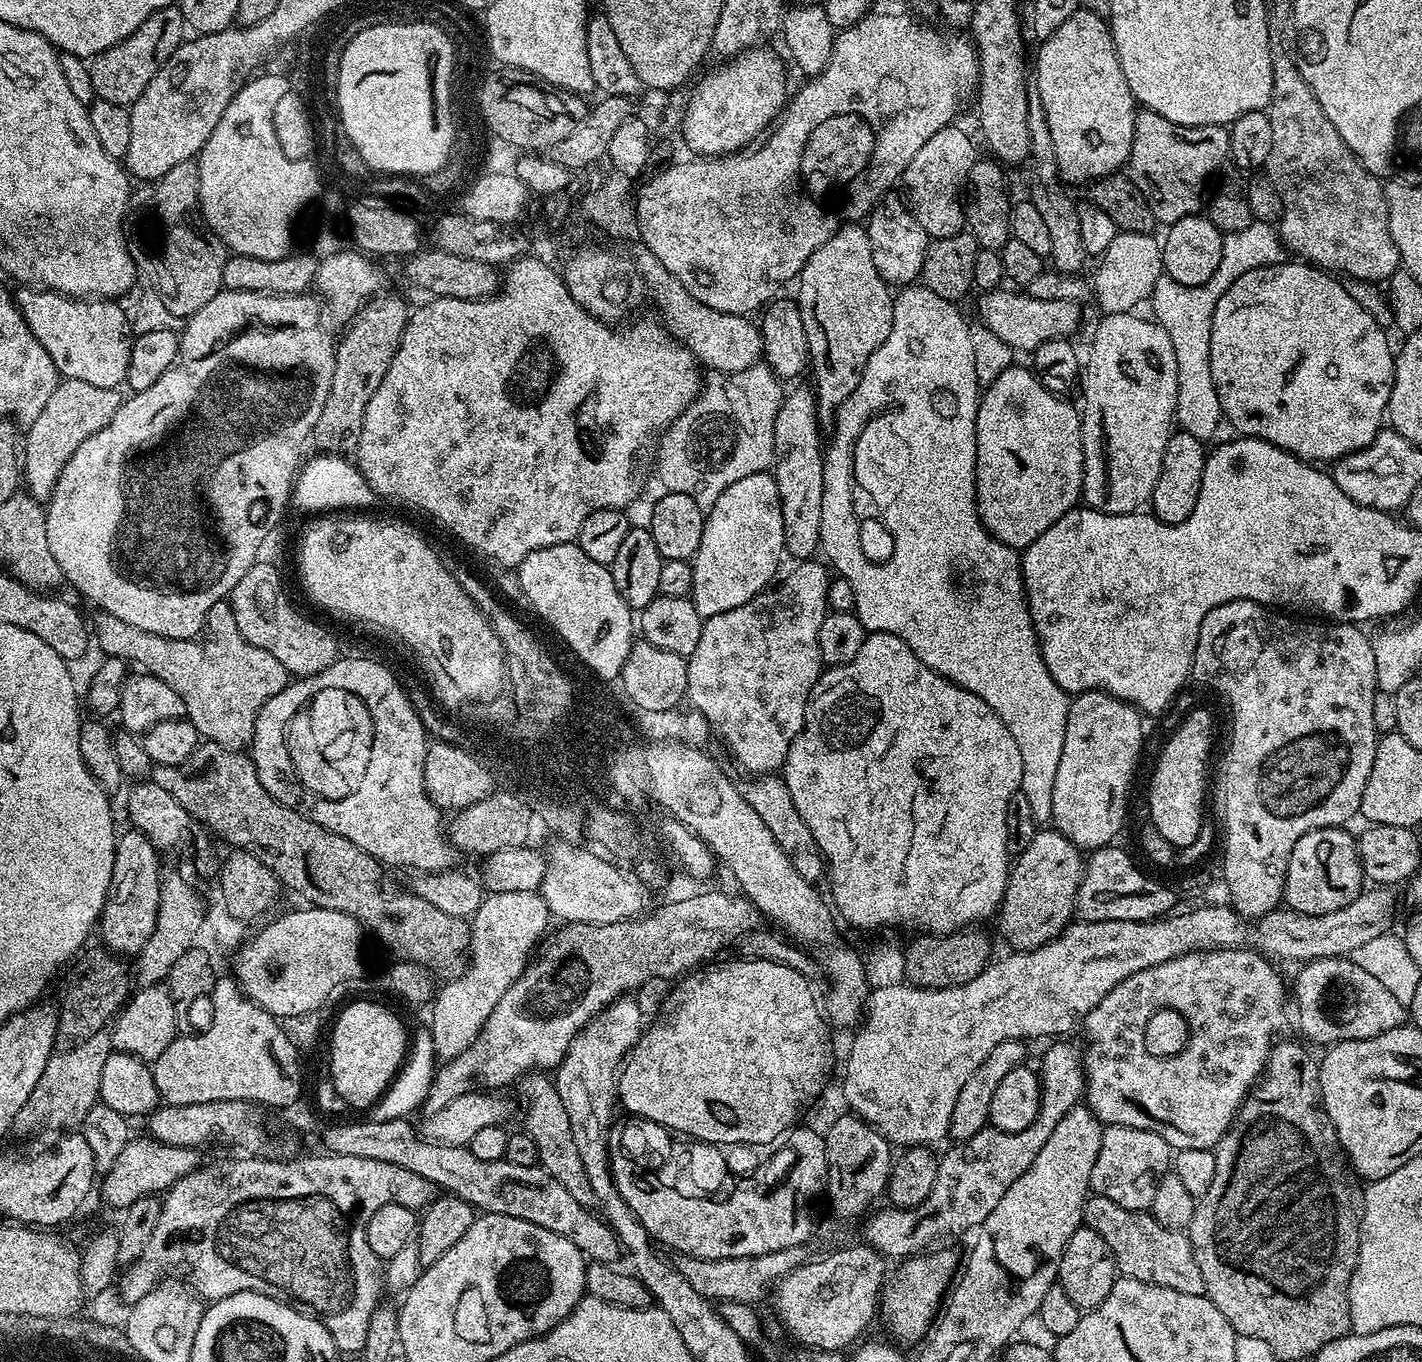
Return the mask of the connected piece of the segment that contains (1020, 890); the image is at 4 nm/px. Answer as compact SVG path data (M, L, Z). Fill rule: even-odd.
M1038 830L1034 834L1030 846L1026 846L1026 850L1019 852L1011 865L1004 900L1000 903L998 913L1000 932L1004 935L1005 942L1009 944L1009 949L1029 952L1040 948L1044 944L1049 944L1051 940L1055 940L1068 927L1076 911L1076 895L1080 880L1084 877L1085 863L1081 849L1076 848L1074 842L1070 842L1062 833L1055 830L1049 830L1049 832Z

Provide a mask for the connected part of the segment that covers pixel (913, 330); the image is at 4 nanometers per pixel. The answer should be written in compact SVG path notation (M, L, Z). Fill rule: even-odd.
M904 286L895 293L892 301L892 329L890 330L890 338L886 338L886 342L882 342L882 346L878 346L878 350L874 350L874 354L870 354L870 362L866 362L866 370L862 374L862 378L858 382L858 386L854 390L854 394L850 394L850 398L846 398L846 402L836 411L834 417L834 431L839 436L856 436L858 428L865 429L866 424L870 422L875 415L878 415L878 406L882 406L882 414L892 413L892 400L924 400L926 402L926 416L912 416L912 440L910 444L914 446L914 464L916 468L924 468L924 464L928 464L928 472L920 472L920 480L924 480L924 488L932 488L932 484L928 486L928 480L934 480L934 484L940 484L940 488L944 488L944 492L948 492L948 488L952 488L952 496L956 496L956 520L952 520L952 528L956 528L956 540L952 540L952 544L956 544L956 552L948 554L944 548L932 548L932 544L924 544L924 548L928 548L928 564L924 564L924 576L928 576L928 580L900 580L900 572L896 572L896 576L892 576L892 580L888 580L888 584L892 584L892 588L888 588L888 592L884 592L884 568L880 568L880 572L876 572L876 568L872 568L874 560L868 560L866 557L857 552L857 537L856 526L852 521L852 510L849 504L848 497L848 448L852 444L852 438L830 438L830 448L832 448L832 460L830 456L830 502L824 505L824 528L820 531L820 552L823 559L827 561L833 569L837 568L839 575L850 582L850 587L853 591L853 602L855 604L854 611L856 617L862 622L865 633L871 634L874 632L885 632L886 634L894 634L898 638L902 638L902 642L906 642L906 646L910 646L910 650L914 650L914 654L926 666L930 666L930 670L934 670L940 676L944 676L948 680L953 680L958 686L962 686L966 690L970 690L970 694L978 694L978 698L982 698L982 702L986 702L986 706L990 706L990 710L994 710L994 714L998 714L998 718L1002 718L1002 722L1006 726L1006 730L1010 730L1010 734L1014 734L1014 742L1018 742L1018 750L1022 750L1022 782L1020 783L1020 791L1026 794L1026 799L1030 801L1030 811L1033 812L1037 822L1051 821L1052 811L1054 810L1054 778L1058 775L1058 761L1062 759L1062 742L1066 742L1066 714L1068 713L1068 705L1070 703L1069 693L1062 690L1062 686L1058 686L1058 682L1054 682L1054 678L1050 678L1050 670L1046 670L1046 662L1042 658L1040 648L1034 648L1034 638L1036 634L1024 632L1018 634L1018 628L1012 620L1014 612L1012 610L1022 610L1022 602L1018 600L1018 592L1016 598L1008 592L1000 592L1000 588L996 586L994 578L984 578L975 584L974 592L969 594L959 594L953 586L952 577L948 575L950 564L960 558L960 556L994 556L990 544L988 544L989 534L982 534L983 528L978 528L980 516L976 509L976 411L980 405L982 395L981 384L975 378L974 370L974 351L971 341L972 328L970 324L964 321L964 316L959 312L957 305L953 301L946 298L938 298L938 294L934 294L934 290L923 286ZM908 584L920 584L920 592L916 592L916 596L908 596Z

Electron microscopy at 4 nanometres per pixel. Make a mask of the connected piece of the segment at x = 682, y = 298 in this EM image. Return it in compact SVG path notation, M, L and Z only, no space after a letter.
M641 247L639 251L640 253L635 253L634 256L636 269L644 277L647 295L660 311L660 323L679 344L692 351L692 355L705 369L708 367L712 368L708 370L713 373L727 374L746 370L761 363L764 343L760 337L759 327L753 321L751 324L748 316L726 314L698 302L698 298L694 298L694 294L690 294L690 290L686 290L686 286L682 286L682 282L678 282L674 274L670 274L670 270L666 270L666 266L662 266L662 262L654 258L650 249Z

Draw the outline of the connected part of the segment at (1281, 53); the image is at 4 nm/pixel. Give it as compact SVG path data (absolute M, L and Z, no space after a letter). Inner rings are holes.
M1280 42L1273 43L1274 86L1266 109L1270 122L1270 154L1266 175L1270 182L1276 184L1284 211L1278 221L1280 241L1291 255L1292 252L1296 255L1293 257L1322 268L1329 274L1352 276L1348 278L1353 281L1386 282L1398 271L1401 262L1398 246L1394 246L1390 234L1384 184L1381 177L1370 174L1370 170L1362 166L1360 157L1355 156L1338 130L1334 130L1334 122L1326 118L1318 98L1314 98L1306 78L1302 78L1299 63L1293 57L1292 60Z

